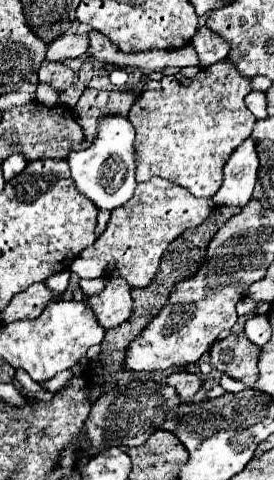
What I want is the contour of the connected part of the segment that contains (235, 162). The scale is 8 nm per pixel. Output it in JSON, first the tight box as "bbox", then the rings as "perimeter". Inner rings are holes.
{"bbox":[212,137,258,207],"perimeter":[[[250,137],[230,155],[224,165],[224,183],[212,201],[220,207],[244,207],[258,179],[258,153]]]}

